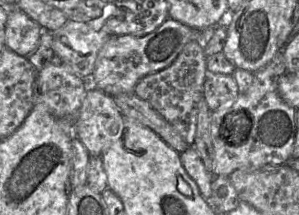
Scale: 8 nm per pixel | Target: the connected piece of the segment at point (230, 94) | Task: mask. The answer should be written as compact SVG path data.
M207 73L203 85L203 98L211 111L228 101L234 101L238 95L238 86L232 75Z

